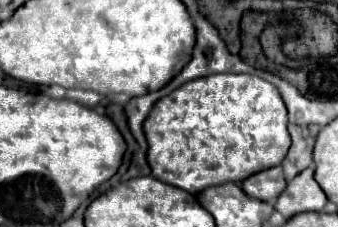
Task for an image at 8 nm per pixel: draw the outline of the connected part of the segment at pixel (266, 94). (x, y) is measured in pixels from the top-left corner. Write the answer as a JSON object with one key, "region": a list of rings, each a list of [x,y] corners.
{"region":[[[253,74],[197,78],[161,98],[143,124],[153,178],[197,194],[209,186],[243,182],[251,174],[283,164],[291,138],[279,90]]]}

